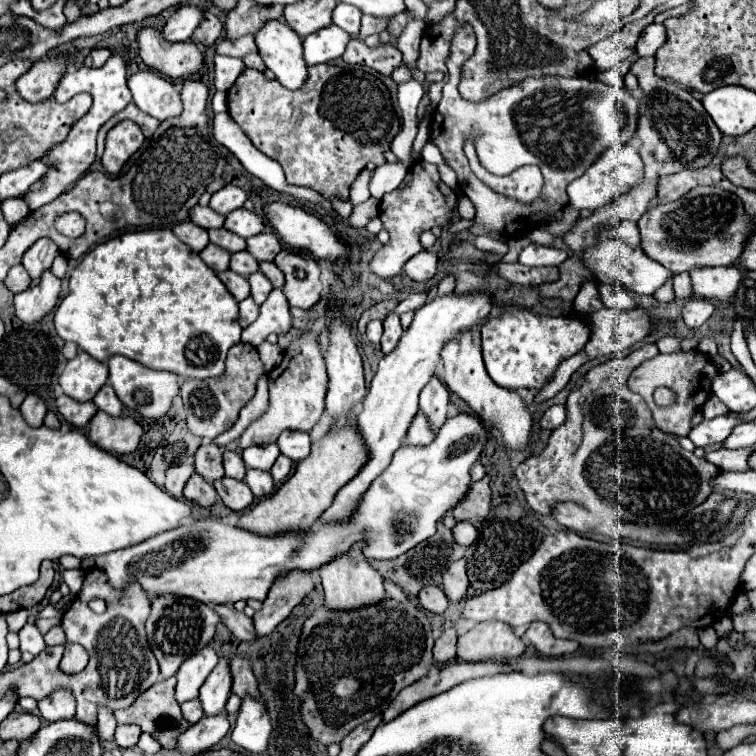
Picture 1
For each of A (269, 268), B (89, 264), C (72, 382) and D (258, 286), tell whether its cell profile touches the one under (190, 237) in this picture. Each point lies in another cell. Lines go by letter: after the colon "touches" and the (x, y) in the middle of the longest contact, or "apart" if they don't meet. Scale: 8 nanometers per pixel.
A: apart
B: touches (183, 242)
C: apart
D: apart

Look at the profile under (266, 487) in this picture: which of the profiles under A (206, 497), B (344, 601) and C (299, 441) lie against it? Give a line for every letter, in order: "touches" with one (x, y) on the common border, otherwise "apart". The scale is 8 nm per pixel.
A: apart
B: apart
C: apart

